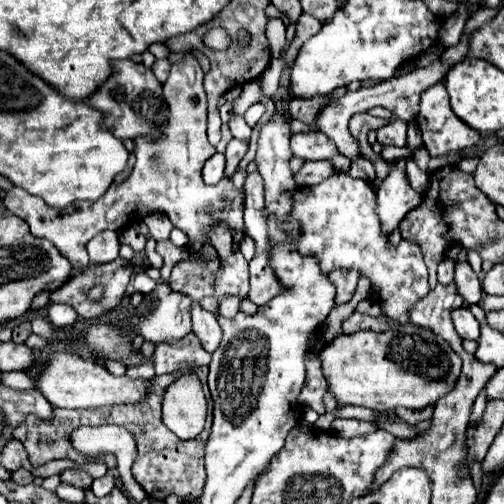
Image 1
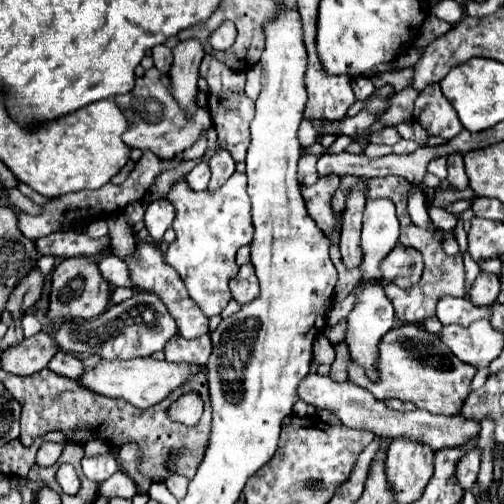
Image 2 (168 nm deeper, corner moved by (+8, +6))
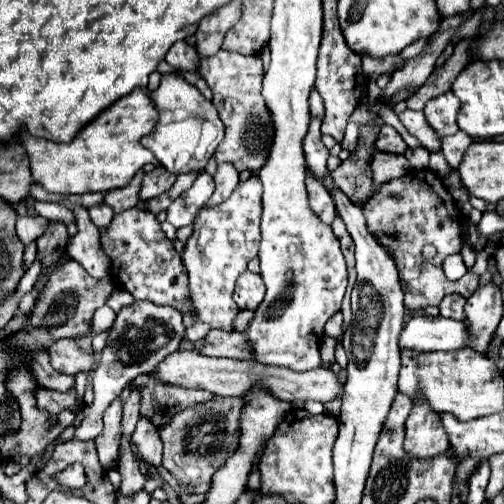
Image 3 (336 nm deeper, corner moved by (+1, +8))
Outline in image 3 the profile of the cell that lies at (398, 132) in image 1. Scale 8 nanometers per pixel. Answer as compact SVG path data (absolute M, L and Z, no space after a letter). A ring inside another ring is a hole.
M385 126L381 128L375 148L379 152L391 152L391 154L403 154L407 150L407 144L403 142L403 138L399 136L399 132L393 126Z

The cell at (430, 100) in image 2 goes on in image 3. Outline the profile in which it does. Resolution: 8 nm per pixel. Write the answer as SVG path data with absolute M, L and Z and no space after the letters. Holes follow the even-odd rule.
M445 92L443 96L429 100L423 108L423 114L425 114L425 120L429 122L429 126L437 132L437 136L445 138L459 130L459 126L457 126L459 108L461 108L459 98L453 92Z

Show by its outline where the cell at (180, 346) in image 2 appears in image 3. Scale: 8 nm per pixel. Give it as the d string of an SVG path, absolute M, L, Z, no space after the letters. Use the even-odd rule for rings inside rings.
M209 330L205 340L207 340L207 344L201 350L201 354L205 354L205 356L223 356L223 358L235 358L235 360L253 358L251 342L239 332Z

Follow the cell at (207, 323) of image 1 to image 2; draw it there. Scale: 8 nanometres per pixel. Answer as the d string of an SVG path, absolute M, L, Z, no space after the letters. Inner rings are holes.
M136 242L136 254L130 256L126 260L130 272L132 272L132 282L136 286L136 290L150 290L154 294L158 294L164 304L168 306L170 314L176 318L176 324L178 324L178 332L188 338L188 340L194 340L194 338L200 338L204 334L210 332L208 328L208 318L202 314L202 310L196 306L196 302L188 296L186 292L186 286L182 282L182 278L176 274L176 270L172 270L170 266L164 264L162 260L162 252L156 248L156 246L150 246L146 242Z

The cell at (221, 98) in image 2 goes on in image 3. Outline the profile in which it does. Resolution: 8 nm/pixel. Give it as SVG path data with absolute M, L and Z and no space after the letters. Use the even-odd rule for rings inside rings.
M219 50L215 56L199 60L199 76L213 90L213 104L225 124L225 140L217 148L215 160L219 164L231 162L237 172L251 170L257 174L259 166L263 166L263 156L267 158L267 148L271 148L271 116L261 96L263 74L261 56Z

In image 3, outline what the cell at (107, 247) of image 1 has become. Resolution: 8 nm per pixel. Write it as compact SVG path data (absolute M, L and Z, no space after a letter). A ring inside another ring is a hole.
M99 202L99 204L93 204L87 208L89 210L89 216L91 220L95 222L95 226L103 228L103 226L109 226L111 218L113 218L113 208L109 208L105 202Z

